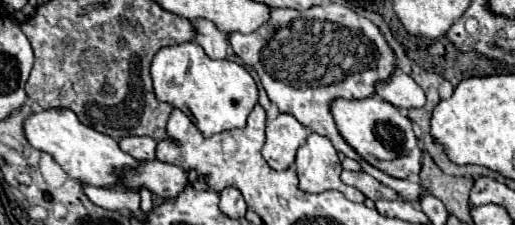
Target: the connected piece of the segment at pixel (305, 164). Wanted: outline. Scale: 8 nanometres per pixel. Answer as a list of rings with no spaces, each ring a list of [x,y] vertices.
[[[317,132],[309,134],[307,142],[297,150],[297,176],[299,188],[311,194],[325,192],[325,190],[339,190],[345,198],[353,202],[363,202],[365,196],[347,184],[341,182],[341,160],[337,156],[335,146],[327,136]]]

